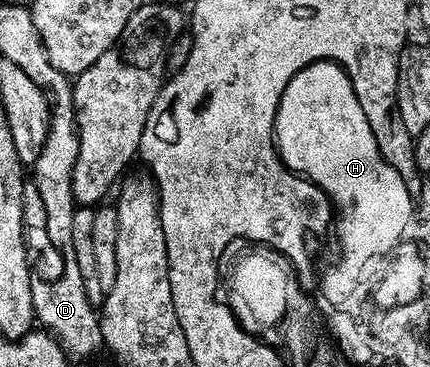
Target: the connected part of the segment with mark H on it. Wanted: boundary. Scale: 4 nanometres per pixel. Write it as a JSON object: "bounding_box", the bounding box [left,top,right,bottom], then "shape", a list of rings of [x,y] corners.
{"bounding_box":[274,61,409,306],"shape":[[[313,61],[292,75],[274,116],[274,143],[282,164],[323,189],[336,210],[338,258],[322,273],[321,300],[328,306],[362,280],[370,251],[393,245],[409,216],[406,190],[394,171],[379,160],[376,137],[364,119],[350,74],[335,61]]]}

